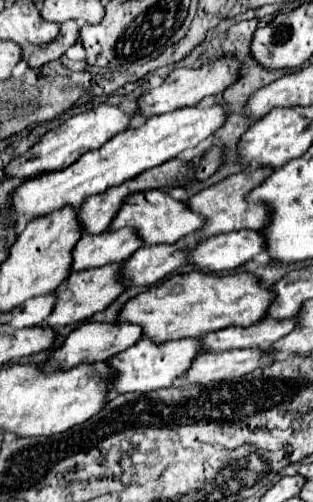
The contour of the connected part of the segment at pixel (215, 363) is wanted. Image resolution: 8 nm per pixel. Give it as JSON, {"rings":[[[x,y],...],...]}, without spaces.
{"rings":[[[231,349],[217,353],[201,353],[197,361],[193,361],[191,373],[185,373],[181,383],[207,385],[223,379],[233,379],[255,371],[257,367],[267,367],[275,359],[269,349]]]}

